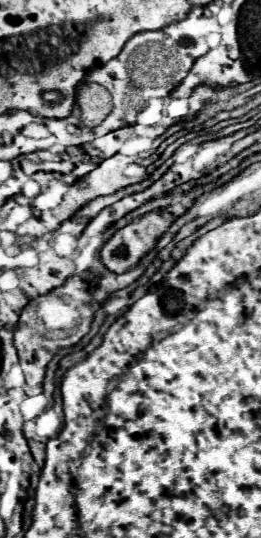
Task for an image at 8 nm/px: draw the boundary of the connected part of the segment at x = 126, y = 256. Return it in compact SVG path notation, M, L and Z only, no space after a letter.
M190 191L190 193L182 195L182 199L180 199L178 203L174 203L174 205L170 205L170 207L166 207L166 209L158 209L158 211L146 213L142 219L138 219L138 221L126 225L124 229L118 229L118 231L112 235L112 239L102 247L102 253L100 253L102 263L104 263L112 273L126 273L126 271L130 271L146 253L150 253L150 251L156 247L158 239L166 233L166 229L168 229L180 215L184 215L184 213L190 209L190 205L194 203L194 199L196 199L196 191Z

